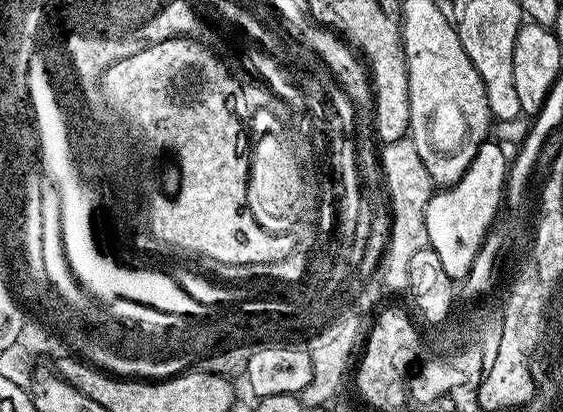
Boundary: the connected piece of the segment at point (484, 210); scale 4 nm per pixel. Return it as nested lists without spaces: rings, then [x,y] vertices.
[[[487,141],[477,152],[463,177],[451,187],[438,190],[427,205],[427,243],[443,264],[443,273],[454,281],[465,279],[479,253],[484,237],[503,207],[507,162],[496,141]]]

